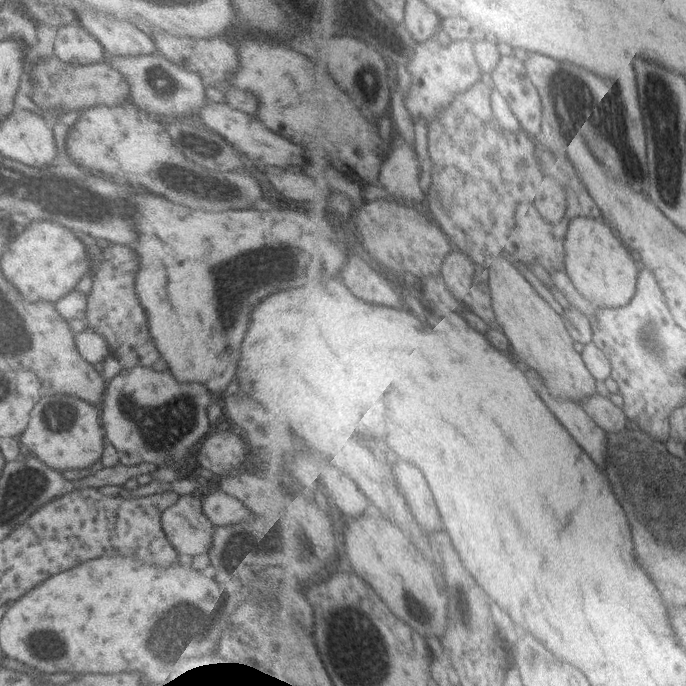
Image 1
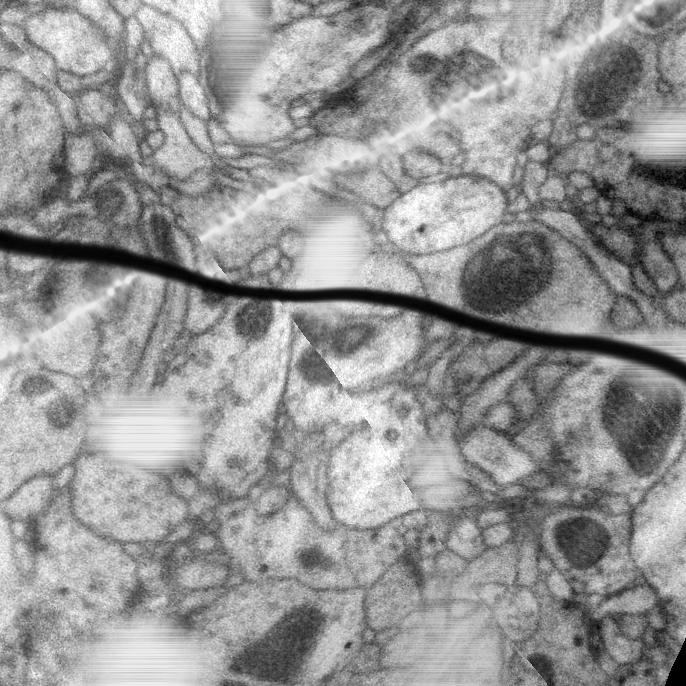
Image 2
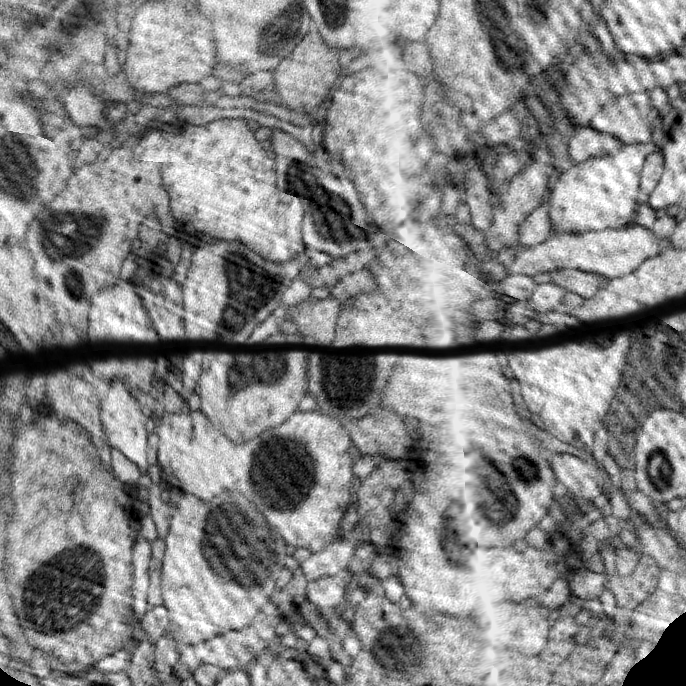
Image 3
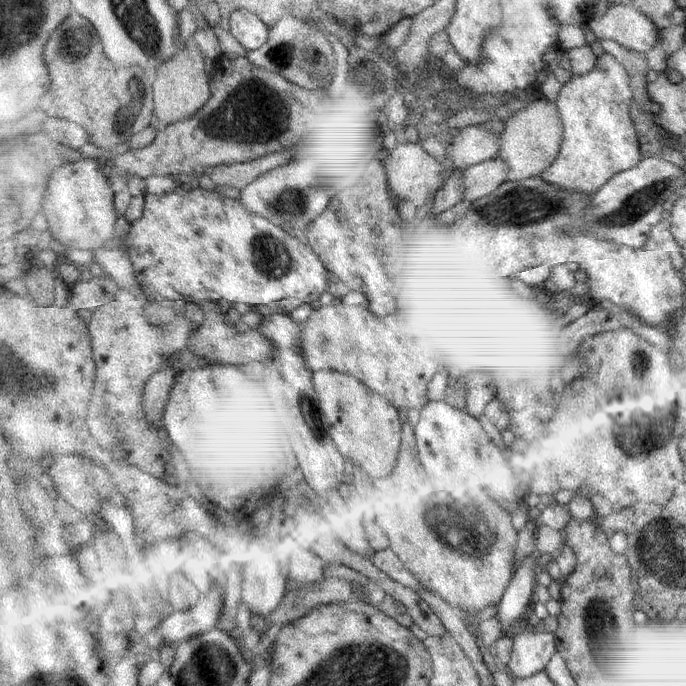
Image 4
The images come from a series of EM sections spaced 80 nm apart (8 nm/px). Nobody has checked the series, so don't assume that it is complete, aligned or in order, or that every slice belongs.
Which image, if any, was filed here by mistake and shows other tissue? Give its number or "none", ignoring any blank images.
1

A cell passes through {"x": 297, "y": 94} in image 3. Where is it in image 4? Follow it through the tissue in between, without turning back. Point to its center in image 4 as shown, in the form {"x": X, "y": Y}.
{"x": 180, "y": 89}

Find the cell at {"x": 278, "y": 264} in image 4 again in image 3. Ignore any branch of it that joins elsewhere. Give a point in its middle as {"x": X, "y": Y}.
{"x": 238, "y": 186}

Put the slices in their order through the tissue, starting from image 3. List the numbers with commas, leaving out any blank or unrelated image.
3, 2, 4

